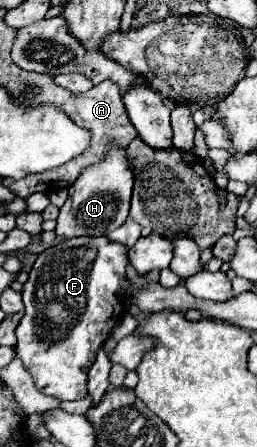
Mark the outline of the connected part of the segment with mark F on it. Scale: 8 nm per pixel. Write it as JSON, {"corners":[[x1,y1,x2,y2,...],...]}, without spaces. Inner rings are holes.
{"corners":[[107,236,101,238,73,238,53,244,37,256,31,268,29,280,23,284,25,316,17,326,17,354,23,360,27,372,33,376,35,386,45,394,59,400,81,400,87,396,87,372,95,362,97,350,103,346,111,330,119,324,123,306,117,298,121,284,125,282,125,266,129,248,115,244]]}

